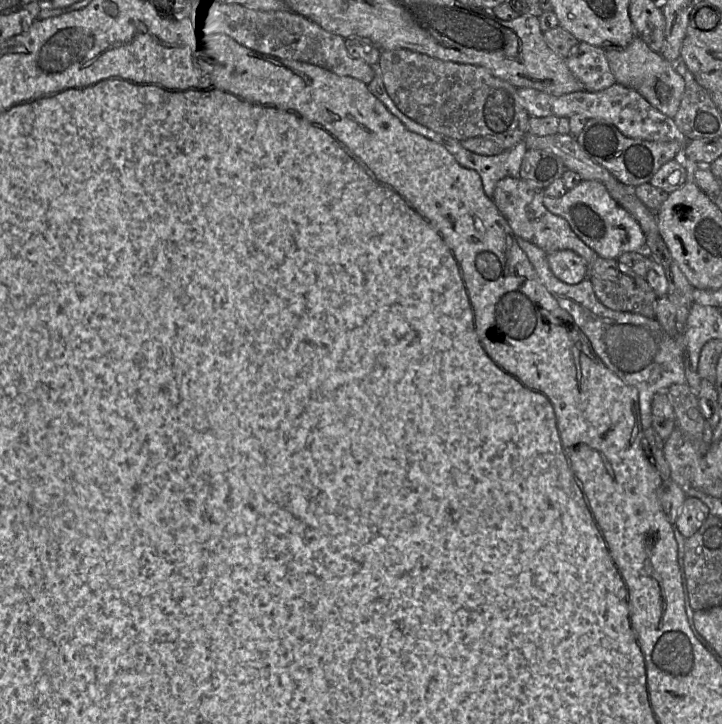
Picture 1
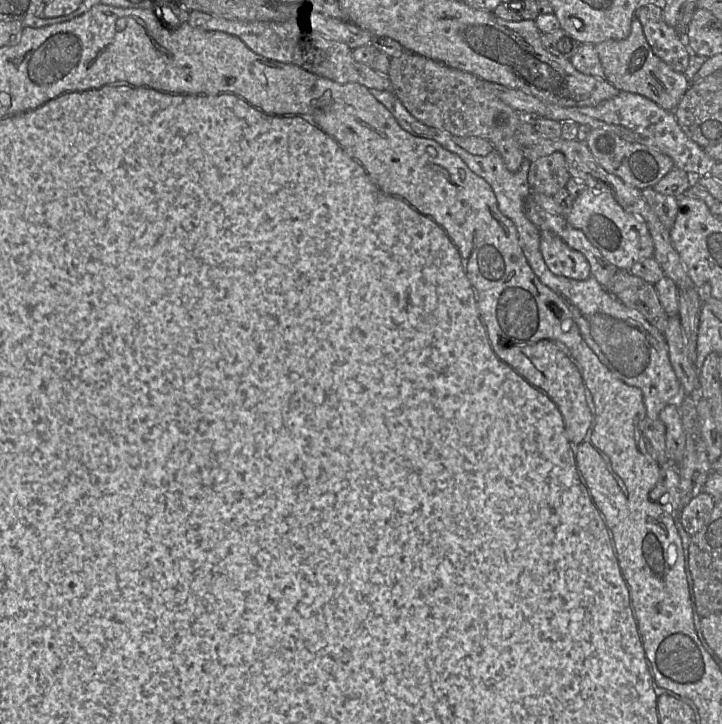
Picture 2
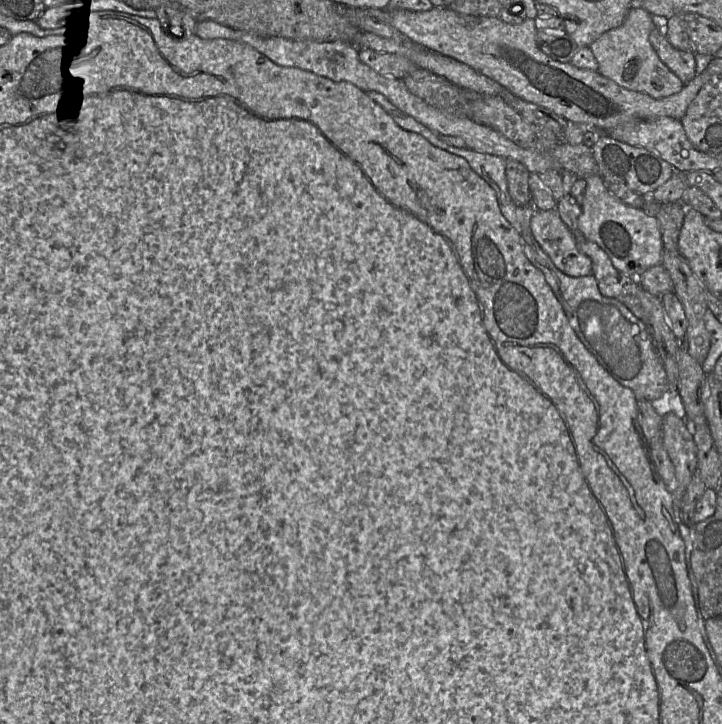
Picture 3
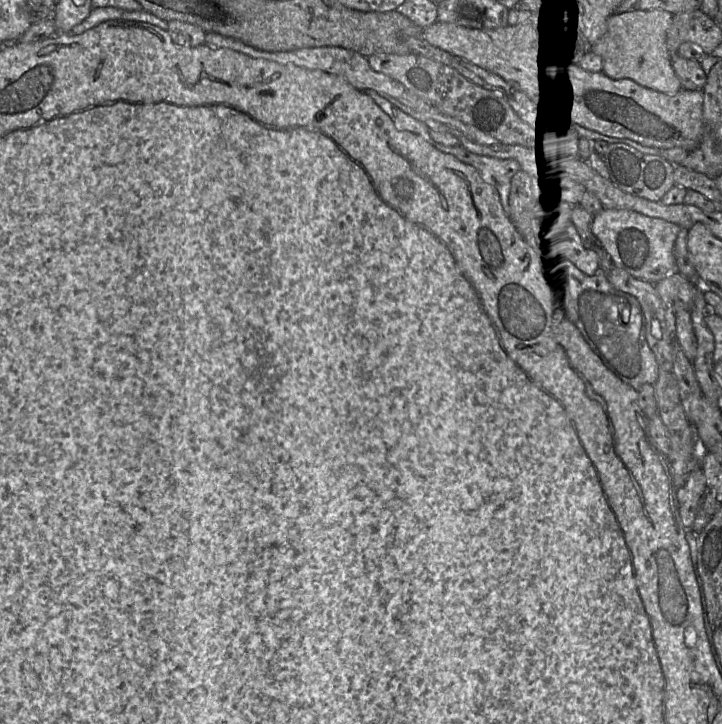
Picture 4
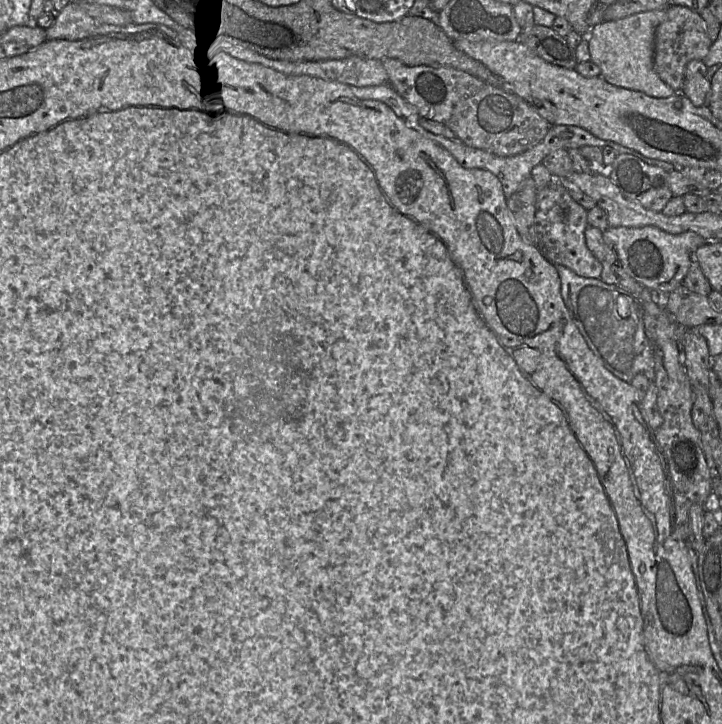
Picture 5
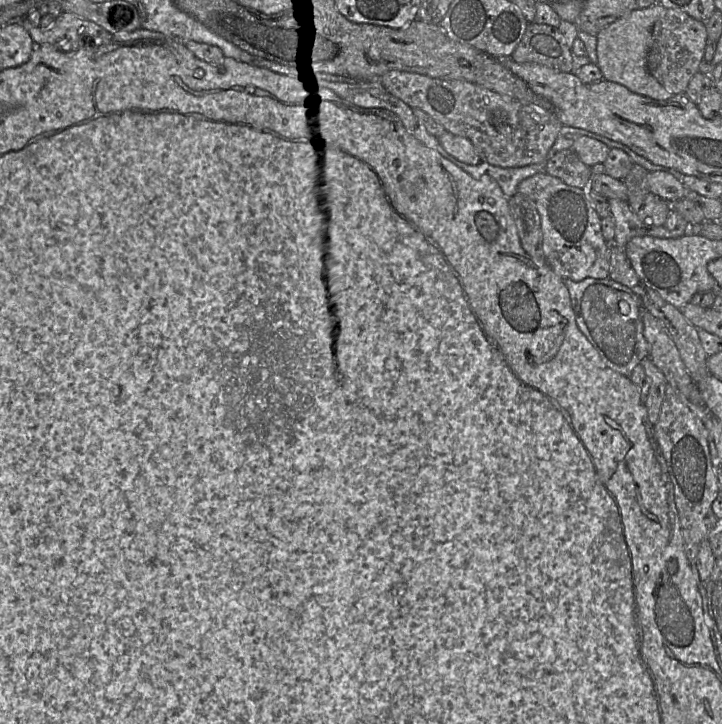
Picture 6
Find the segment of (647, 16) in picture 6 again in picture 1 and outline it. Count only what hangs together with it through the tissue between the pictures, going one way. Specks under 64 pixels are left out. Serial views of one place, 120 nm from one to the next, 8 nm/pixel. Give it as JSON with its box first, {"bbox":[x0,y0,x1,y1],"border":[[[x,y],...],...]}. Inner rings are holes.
{"bbox":[605,35,686,118],"border":[[[637,35],[627,47],[608,49],[605,52],[616,83],[636,90],[660,112],[671,118],[675,117],[685,91],[686,82],[675,70],[673,63],[649,48],[643,39]]]}

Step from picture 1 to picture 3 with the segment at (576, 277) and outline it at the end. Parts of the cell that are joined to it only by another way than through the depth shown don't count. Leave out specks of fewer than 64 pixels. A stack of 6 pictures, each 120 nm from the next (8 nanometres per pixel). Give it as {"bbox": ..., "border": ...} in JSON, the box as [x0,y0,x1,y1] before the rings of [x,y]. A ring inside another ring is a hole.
{"bbox":[531,210,592,277],"border":[[[536,210],[531,218],[532,234],[553,264],[564,274],[582,277],[592,274],[591,259],[583,254],[558,211]]]}

